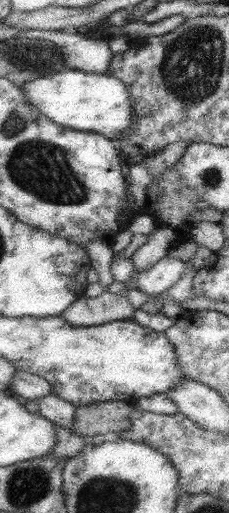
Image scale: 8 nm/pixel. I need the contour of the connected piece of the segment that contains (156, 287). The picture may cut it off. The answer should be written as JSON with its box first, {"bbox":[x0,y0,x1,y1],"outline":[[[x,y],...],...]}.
{"bbox":[111,258,187,318],"outline":[[[161,258],[157,260],[151,268],[139,272],[135,276],[135,266],[131,260],[113,260],[111,262],[111,274],[115,276],[117,282],[129,282],[133,278],[133,284],[135,284],[135,290],[145,294],[145,296],[153,296],[157,298],[159,302],[163,302],[163,316],[167,318],[177,318],[183,308],[169,300],[169,298],[161,298],[165,294],[165,290],[169,290],[171,286],[177,284],[177,280],[183,276],[187,264],[183,260],[177,260],[177,258]]]}

